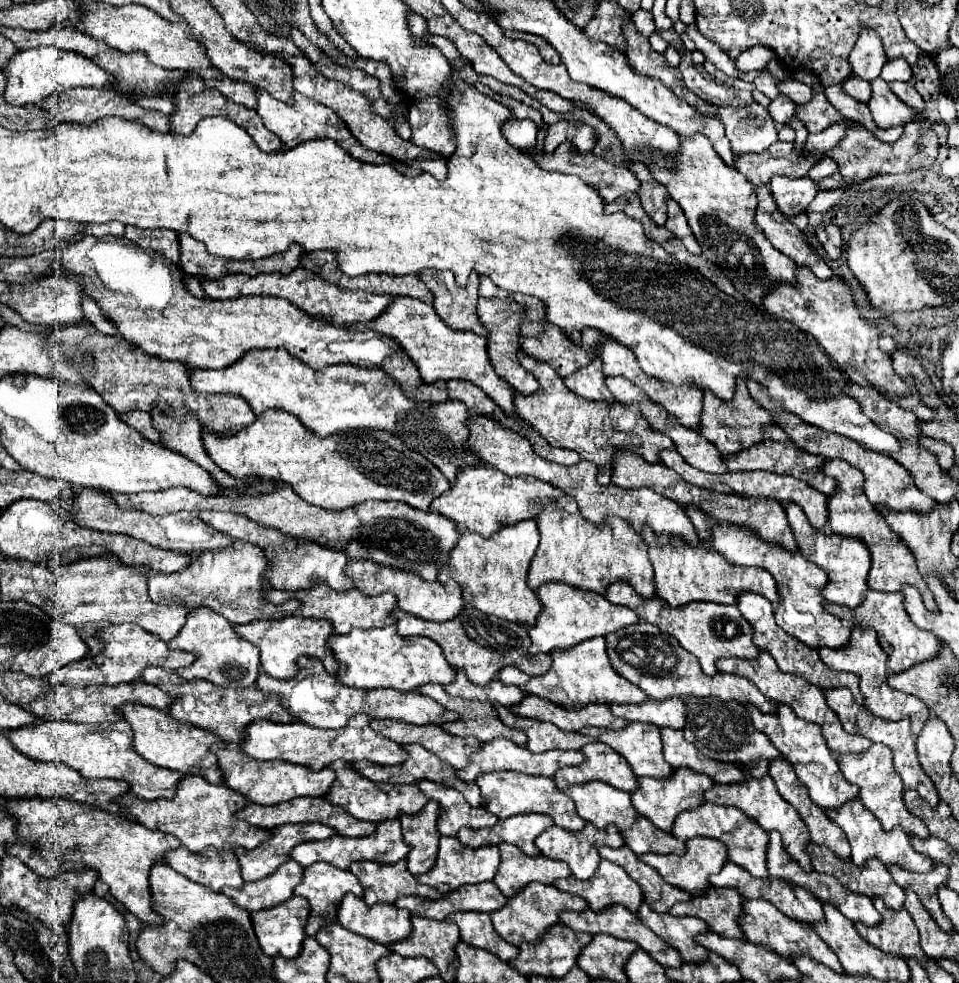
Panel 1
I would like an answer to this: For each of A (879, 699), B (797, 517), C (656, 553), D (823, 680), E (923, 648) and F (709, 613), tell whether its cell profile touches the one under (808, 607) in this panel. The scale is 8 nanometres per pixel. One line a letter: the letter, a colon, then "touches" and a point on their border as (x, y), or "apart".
A: touches (838, 648)
B: touches (819, 568)
C: touches (750, 565)
D: touches (789, 633)
E: touches (837, 616)
F: apart

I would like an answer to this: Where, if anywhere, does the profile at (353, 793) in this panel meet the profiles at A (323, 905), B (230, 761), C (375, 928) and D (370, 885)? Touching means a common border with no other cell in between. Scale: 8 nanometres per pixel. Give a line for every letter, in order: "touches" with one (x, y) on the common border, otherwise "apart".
A: apart
B: touches (333, 781)
C: apart
D: apart

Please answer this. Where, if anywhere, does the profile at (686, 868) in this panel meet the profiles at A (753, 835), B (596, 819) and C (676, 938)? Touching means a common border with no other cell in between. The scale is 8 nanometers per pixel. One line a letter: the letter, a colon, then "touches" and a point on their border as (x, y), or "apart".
A: touches (714, 839)
B: touches (667, 854)
C: apart

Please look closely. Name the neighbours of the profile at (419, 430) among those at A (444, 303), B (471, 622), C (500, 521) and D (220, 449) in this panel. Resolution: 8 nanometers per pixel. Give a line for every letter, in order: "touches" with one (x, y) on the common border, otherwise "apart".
A: apart
B: apart
C: touches (463, 469)
D: touches (361, 428)

